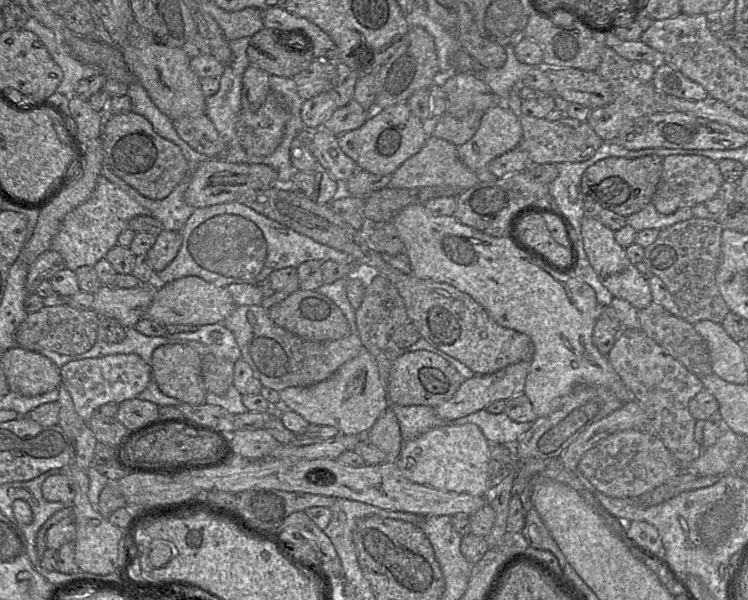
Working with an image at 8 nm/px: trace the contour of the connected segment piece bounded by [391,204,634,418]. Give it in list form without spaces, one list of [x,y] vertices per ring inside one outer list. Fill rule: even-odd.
[[[422,204],[408,205],[402,208],[394,215],[391,222],[404,244],[405,254],[409,258],[413,276],[420,279],[431,280],[433,282],[449,284],[455,287],[459,291],[468,294],[476,302],[478,302],[484,308],[488,316],[499,326],[524,333],[531,339],[534,346],[534,355],[532,361],[530,362],[530,370],[526,377],[523,393],[529,398],[537,418],[549,416],[552,412],[554,412],[558,408],[561,398],[569,394],[576,385],[592,385],[608,389],[615,394],[622,403],[627,403],[634,399],[632,392],[626,387],[620,376],[610,365],[607,356],[602,355],[592,342],[594,327],[598,317],[600,316],[601,308],[597,302],[595,291],[591,286],[576,278],[574,274],[554,270],[542,264],[534,257],[521,251],[515,246],[511,238],[506,233],[505,237],[493,237],[487,235],[460,223],[454,216],[433,215],[428,212]]]

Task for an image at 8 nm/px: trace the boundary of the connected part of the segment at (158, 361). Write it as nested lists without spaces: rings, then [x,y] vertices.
[[[184,344],[161,345],[152,354],[152,377],[165,395],[192,405],[204,404],[201,358]]]

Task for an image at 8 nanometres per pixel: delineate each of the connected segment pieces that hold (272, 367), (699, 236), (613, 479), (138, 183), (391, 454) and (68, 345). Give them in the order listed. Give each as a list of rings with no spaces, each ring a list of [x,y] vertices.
[[[261,305],[236,306],[222,322],[233,334],[241,358],[251,367],[262,387],[280,392],[290,387],[307,387],[330,378],[343,364],[362,351],[358,334],[336,341],[304,340],[276,325]]]
[[[692,217],[660,230],[656,240],[644,249],[644,263],[663,281],[679,308],[680,317],[691,324],[701,320],[721,324],[730,312],[715,280],[722,231],[721,222]]]
[[[620,431],[600,440],[581,458],[577,468],[599,491],[617,498],[638,497],[682,472],[682,466],[654,433]]]
[[[133,111],[105,115],[101,140],[104,164],[148,198],[164,199],[189,174],[189,164],[180,147],[156,133],[144,116]]]
[[[390,405],[367,432],[367,439],[388,455],[389,461],[397,461],[403,439],[397,417]]]
[[[68,304],[44,305],[39,311],[28,314],[26,319],[18,326],[15,334],[16,342],[18,346],[30,351],[52,350],[64,355],[81,354],[90,350],[98,340],[98,319],[99,315],[92,309],[79,310]]]

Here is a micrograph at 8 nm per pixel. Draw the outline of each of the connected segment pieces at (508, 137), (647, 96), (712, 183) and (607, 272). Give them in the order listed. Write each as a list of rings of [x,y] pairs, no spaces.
[[[499,103],[483,113],[478,130],[470,140],[457,147],[457,153],[463,164],[478,176],[479,182],[495,181],[498,178],[487,170],[488,163],[517,147],[521,141],[519,117],[504,103]]]
[[[608,46],[604,47],[602,60],[596,72],[610,84],[614,101],[604,107],[592,109],[588,117],[588,124],[604,142],[622,138],[640,118],[668,110],[666,94],[656,90],[651,83],[645,83],[634,76],[632,63]]]
[[[670,155],[663,159],[662,175],[651,203],[659,213],[670,215],[716,197],[724,182],[718,162],[699,155]]]
[[[584,216],[581,222],[581,234],[584,250],[600,282],[617,298],[629,302],[637,310],[652,303],[652,295],[646,281],[637,268],[629,261],[625,249],[615,240],[615,232],[596,219]]]

